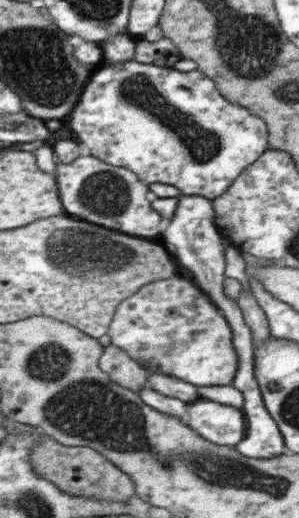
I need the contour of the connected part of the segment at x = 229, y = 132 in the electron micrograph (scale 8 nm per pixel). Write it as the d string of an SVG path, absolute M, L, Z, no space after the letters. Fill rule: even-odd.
M135 60L103 66L105 68L101 70L92 70L93 80L89 80L85 96L81 96L69 116L69 126L86 154L106 164L125 168L146 184L173 186L179 197L203 196L211 201L227 190L249 162L255 162L259 154L267 150L267 130L263 120L225 102L213 82L197 68L179 72L172 67L141 64Z

